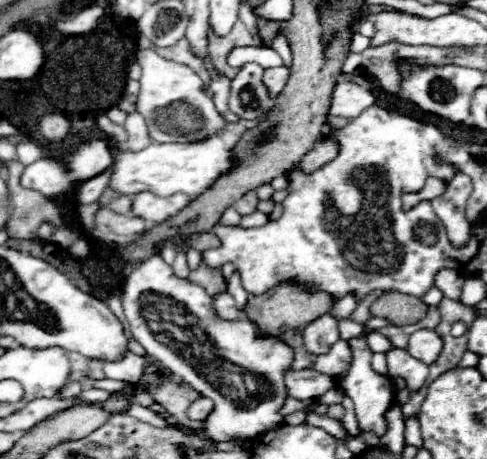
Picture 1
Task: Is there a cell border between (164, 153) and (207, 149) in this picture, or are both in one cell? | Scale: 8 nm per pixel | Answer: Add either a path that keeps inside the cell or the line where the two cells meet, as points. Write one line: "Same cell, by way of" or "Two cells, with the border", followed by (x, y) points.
Same cell, by way of (186, 154)

